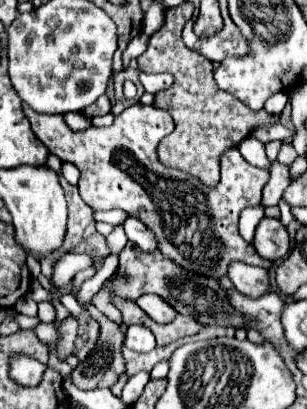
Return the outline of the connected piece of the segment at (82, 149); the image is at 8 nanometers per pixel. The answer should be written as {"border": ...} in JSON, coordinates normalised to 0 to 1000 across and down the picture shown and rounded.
{"border":[[[443,249],[391,274],[358,308],[293,308],[267,323],[228,318],[208,284],[124,279],[85,254],[78,274],[130,347],[202,396],[235,396],[261,416],[254,460],[267,489],[306,513],[391,509],[456,533],[502,567],[515,611],[554,636],[573,636],[573,645],[619,655],[619,665],[704,680],[743,665],[756,636],[879,655],[879,636],[847,631],[827,601],[775,572],[782,518],[808,504],[847,504],[873,421],[808,401],[769,362],[723,386],[710,455],[678,460],[645,435],[573,411],[541,411],[515,391],[521,342],[570,313],[560,284],[521,264]]]}

